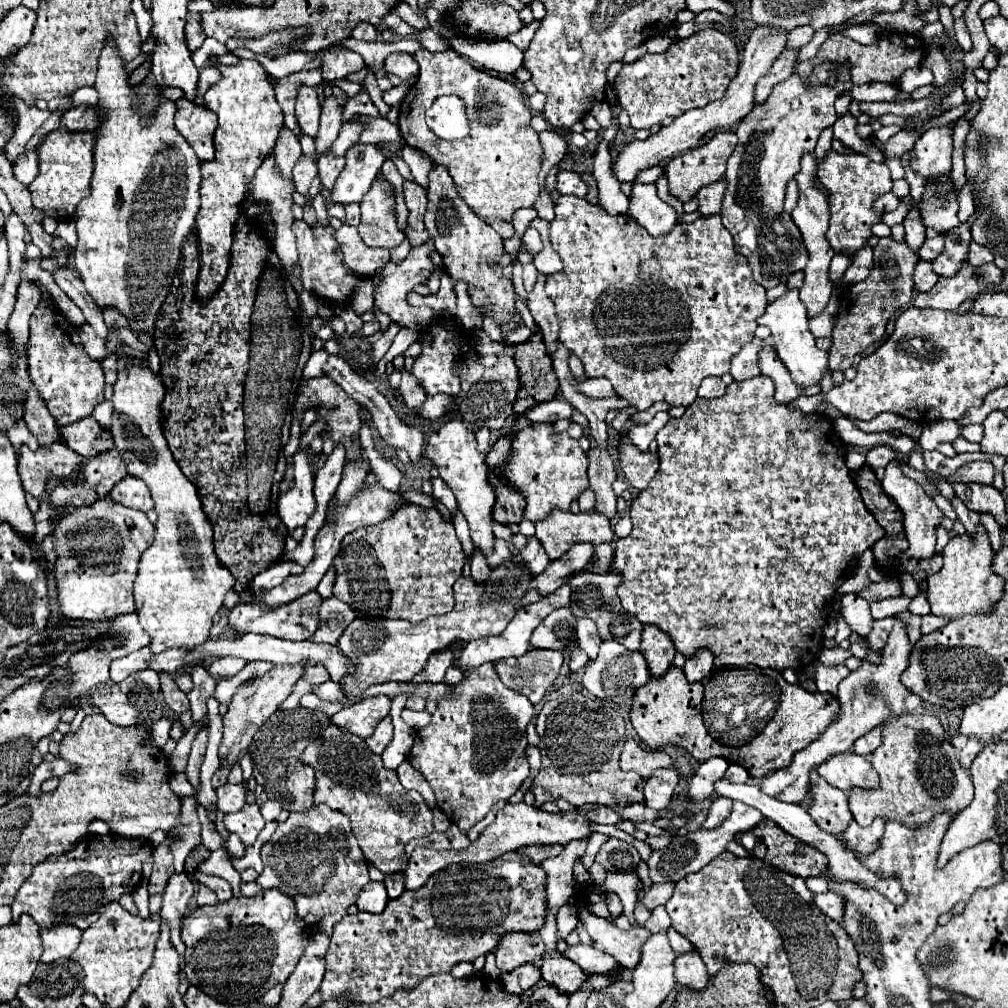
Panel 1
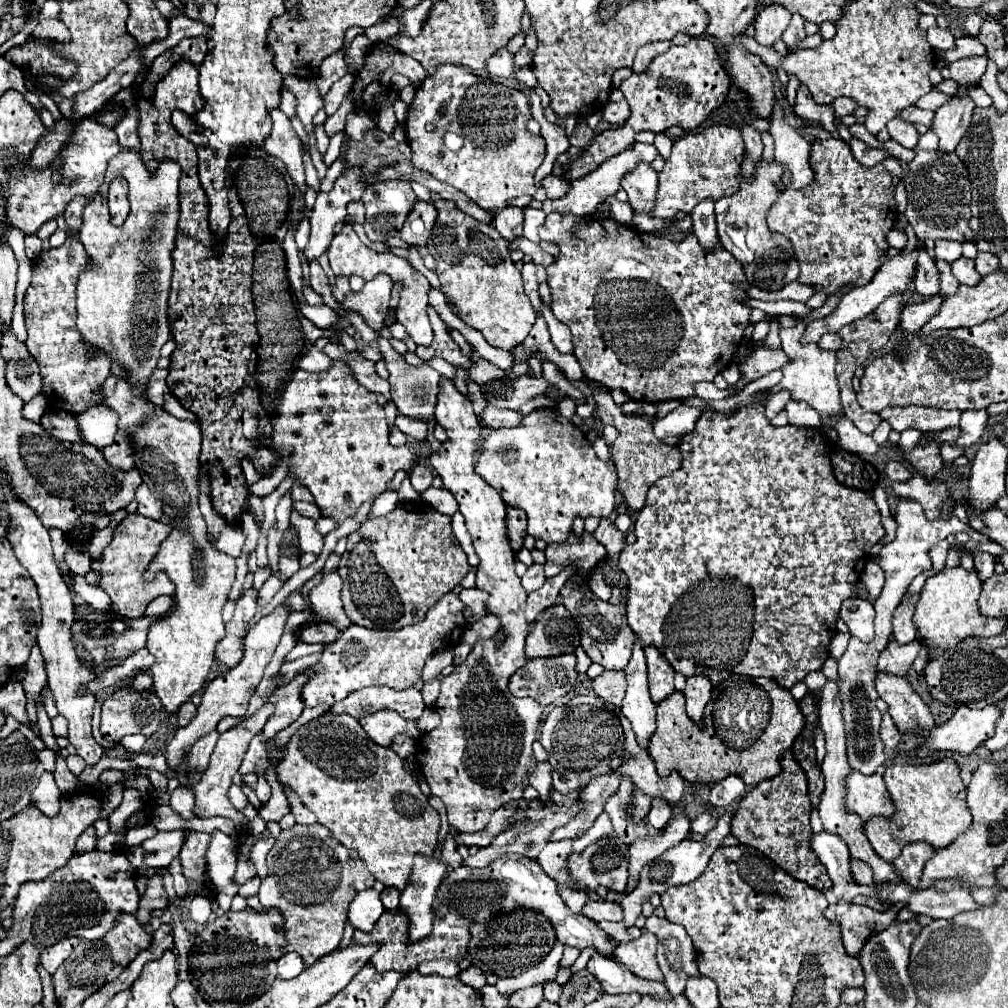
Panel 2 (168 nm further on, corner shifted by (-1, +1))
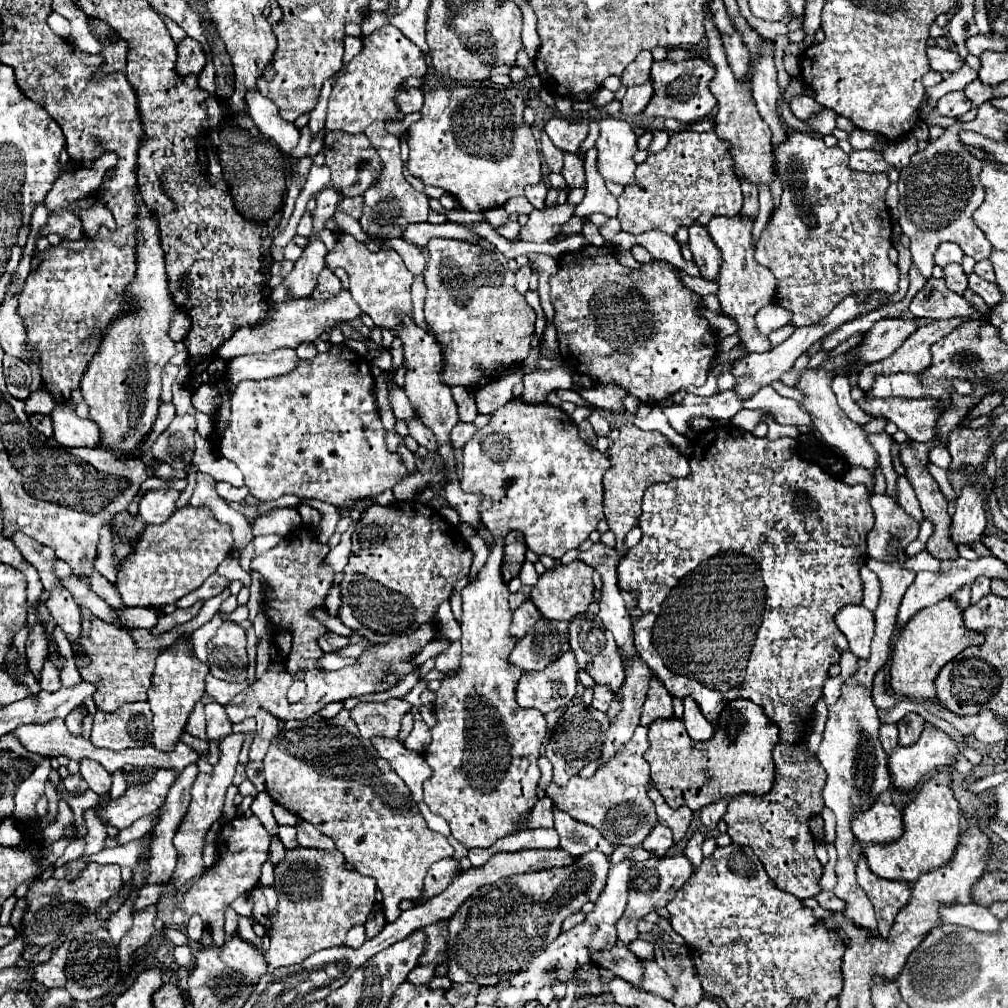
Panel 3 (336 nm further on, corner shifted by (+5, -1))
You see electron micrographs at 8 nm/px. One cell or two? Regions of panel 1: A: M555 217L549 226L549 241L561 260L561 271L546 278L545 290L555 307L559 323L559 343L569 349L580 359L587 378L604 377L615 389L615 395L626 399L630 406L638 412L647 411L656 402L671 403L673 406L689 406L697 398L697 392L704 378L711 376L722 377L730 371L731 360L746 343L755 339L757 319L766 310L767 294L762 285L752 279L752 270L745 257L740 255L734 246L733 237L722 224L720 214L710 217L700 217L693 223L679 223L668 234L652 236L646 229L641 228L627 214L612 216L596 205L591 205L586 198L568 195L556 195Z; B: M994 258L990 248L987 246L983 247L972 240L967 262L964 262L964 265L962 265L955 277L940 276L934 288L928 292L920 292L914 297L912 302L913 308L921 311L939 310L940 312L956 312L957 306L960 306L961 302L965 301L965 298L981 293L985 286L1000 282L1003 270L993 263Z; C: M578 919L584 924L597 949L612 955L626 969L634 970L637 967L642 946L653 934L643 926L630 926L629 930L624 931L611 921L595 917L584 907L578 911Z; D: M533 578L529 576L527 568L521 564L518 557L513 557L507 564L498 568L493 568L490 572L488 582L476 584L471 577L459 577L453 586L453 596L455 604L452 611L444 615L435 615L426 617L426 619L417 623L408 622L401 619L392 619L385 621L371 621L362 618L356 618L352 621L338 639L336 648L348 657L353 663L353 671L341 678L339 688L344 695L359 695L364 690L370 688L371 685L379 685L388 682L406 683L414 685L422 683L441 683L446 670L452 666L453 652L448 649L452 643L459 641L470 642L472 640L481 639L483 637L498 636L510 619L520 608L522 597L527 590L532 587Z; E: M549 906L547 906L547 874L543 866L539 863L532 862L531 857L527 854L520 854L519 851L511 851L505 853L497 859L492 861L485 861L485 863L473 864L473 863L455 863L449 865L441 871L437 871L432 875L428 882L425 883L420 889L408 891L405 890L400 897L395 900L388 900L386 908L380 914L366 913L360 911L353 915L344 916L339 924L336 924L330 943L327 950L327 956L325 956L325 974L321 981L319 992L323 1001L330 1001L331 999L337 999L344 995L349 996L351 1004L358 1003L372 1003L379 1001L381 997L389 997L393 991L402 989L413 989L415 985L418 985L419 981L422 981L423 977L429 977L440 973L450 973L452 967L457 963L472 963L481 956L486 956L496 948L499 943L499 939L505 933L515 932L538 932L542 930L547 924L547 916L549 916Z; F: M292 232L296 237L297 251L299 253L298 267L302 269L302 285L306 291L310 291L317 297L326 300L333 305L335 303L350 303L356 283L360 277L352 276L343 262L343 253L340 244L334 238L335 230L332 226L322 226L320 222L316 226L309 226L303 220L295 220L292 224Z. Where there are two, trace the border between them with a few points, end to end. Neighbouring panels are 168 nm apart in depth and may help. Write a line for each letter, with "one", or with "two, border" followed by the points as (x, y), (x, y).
A: one
B: two, border (966, 262), (976, 267), (984, 263), (992, 263)
C: one
D: two, border (447, 649), (434, 652), (427, 659), (421, 671), (409, 682)
E: one
F: one

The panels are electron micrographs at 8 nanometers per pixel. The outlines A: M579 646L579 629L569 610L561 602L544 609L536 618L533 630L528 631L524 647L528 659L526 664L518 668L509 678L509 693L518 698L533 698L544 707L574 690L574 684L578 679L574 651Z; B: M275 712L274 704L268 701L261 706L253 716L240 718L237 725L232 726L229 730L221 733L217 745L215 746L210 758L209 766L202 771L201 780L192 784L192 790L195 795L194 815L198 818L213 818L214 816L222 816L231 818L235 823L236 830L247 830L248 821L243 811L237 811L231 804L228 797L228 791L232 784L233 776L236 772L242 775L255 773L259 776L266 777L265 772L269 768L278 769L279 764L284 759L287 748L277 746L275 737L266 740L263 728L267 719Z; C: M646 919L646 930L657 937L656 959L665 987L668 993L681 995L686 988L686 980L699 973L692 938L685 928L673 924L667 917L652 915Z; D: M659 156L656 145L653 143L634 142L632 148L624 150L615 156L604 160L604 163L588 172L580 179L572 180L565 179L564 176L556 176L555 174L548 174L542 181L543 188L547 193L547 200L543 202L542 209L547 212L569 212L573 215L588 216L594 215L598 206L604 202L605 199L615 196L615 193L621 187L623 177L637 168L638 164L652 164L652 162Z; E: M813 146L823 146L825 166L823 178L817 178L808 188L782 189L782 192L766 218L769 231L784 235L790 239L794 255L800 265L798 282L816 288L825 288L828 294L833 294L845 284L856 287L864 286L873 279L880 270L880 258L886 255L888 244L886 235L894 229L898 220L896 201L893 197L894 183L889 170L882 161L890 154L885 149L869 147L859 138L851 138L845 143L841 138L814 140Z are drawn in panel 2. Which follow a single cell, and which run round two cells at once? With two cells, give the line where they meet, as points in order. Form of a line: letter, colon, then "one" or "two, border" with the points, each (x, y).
A: two, border (573, 653), (537, 656), (528, 659)
B: two, border (261, 733), (258, 732), (250, 740), (238, 771)
C: one
D: two, border (572, 181), (564, 196), (548, 199)
E: two, border (849, 143), (848, 146), (851, 154), (862, 165), (871, 166), (879, 162), (881, 163)

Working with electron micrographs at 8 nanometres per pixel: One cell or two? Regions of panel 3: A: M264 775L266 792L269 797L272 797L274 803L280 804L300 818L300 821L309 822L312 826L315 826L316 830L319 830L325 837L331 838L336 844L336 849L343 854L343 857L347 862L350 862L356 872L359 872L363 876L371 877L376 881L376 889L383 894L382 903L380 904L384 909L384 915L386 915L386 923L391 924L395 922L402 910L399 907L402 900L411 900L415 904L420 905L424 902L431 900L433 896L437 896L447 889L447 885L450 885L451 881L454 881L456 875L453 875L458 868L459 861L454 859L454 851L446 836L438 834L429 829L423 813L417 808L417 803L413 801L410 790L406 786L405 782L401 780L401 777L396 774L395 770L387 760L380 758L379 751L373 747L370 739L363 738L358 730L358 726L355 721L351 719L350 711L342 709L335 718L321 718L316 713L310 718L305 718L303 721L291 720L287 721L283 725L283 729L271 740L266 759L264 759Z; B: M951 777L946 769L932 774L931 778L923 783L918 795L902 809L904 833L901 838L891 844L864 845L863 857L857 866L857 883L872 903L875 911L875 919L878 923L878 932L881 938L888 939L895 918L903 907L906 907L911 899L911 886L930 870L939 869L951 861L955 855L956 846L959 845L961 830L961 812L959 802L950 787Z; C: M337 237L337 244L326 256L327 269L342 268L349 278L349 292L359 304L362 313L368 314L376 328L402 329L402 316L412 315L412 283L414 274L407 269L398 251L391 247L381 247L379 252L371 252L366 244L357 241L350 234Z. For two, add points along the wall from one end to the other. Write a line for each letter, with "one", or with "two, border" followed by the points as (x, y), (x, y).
A: two, border (451, 857), (444, 857), (436, 861), (426, 871), (421, 893), (417, 898), (413, 899)
B: two, border (863, 855), (869, 869), (879, 877), (902, 880), (911, 885)
C: one

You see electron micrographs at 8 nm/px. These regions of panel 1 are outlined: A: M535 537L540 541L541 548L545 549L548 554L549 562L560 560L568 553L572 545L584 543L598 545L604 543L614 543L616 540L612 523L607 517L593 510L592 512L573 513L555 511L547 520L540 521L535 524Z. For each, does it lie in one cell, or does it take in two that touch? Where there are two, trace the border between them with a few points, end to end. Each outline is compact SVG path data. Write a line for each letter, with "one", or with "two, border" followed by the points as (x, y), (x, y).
A: one

